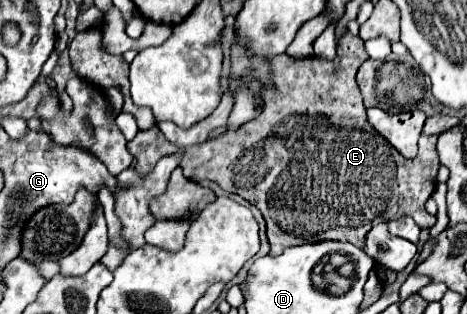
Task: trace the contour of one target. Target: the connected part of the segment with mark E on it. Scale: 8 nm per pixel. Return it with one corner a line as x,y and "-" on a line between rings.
351,33
341,37
335,61
317,61
315,57
295,59
287,53
273,57
271,65
275,87
271,91
265,89
265,111
257,119
241,125
237,131
225,131
223,135
195,147
195,177
191,179
217,181
225,191
237,193
253,203
267,221
267,237
271,245
269,255
279,255
287,247
317,243
321,239
349,241
363,247
363,237
375,219
391,221
395,217
409,215
421,229
435,225
435,217
425,211
425,201
435,191
435,175
439,167
435,151
437,137
421,135
417,157
405,159
375,129
371,129
355,83
355,73
367,57
363,41

